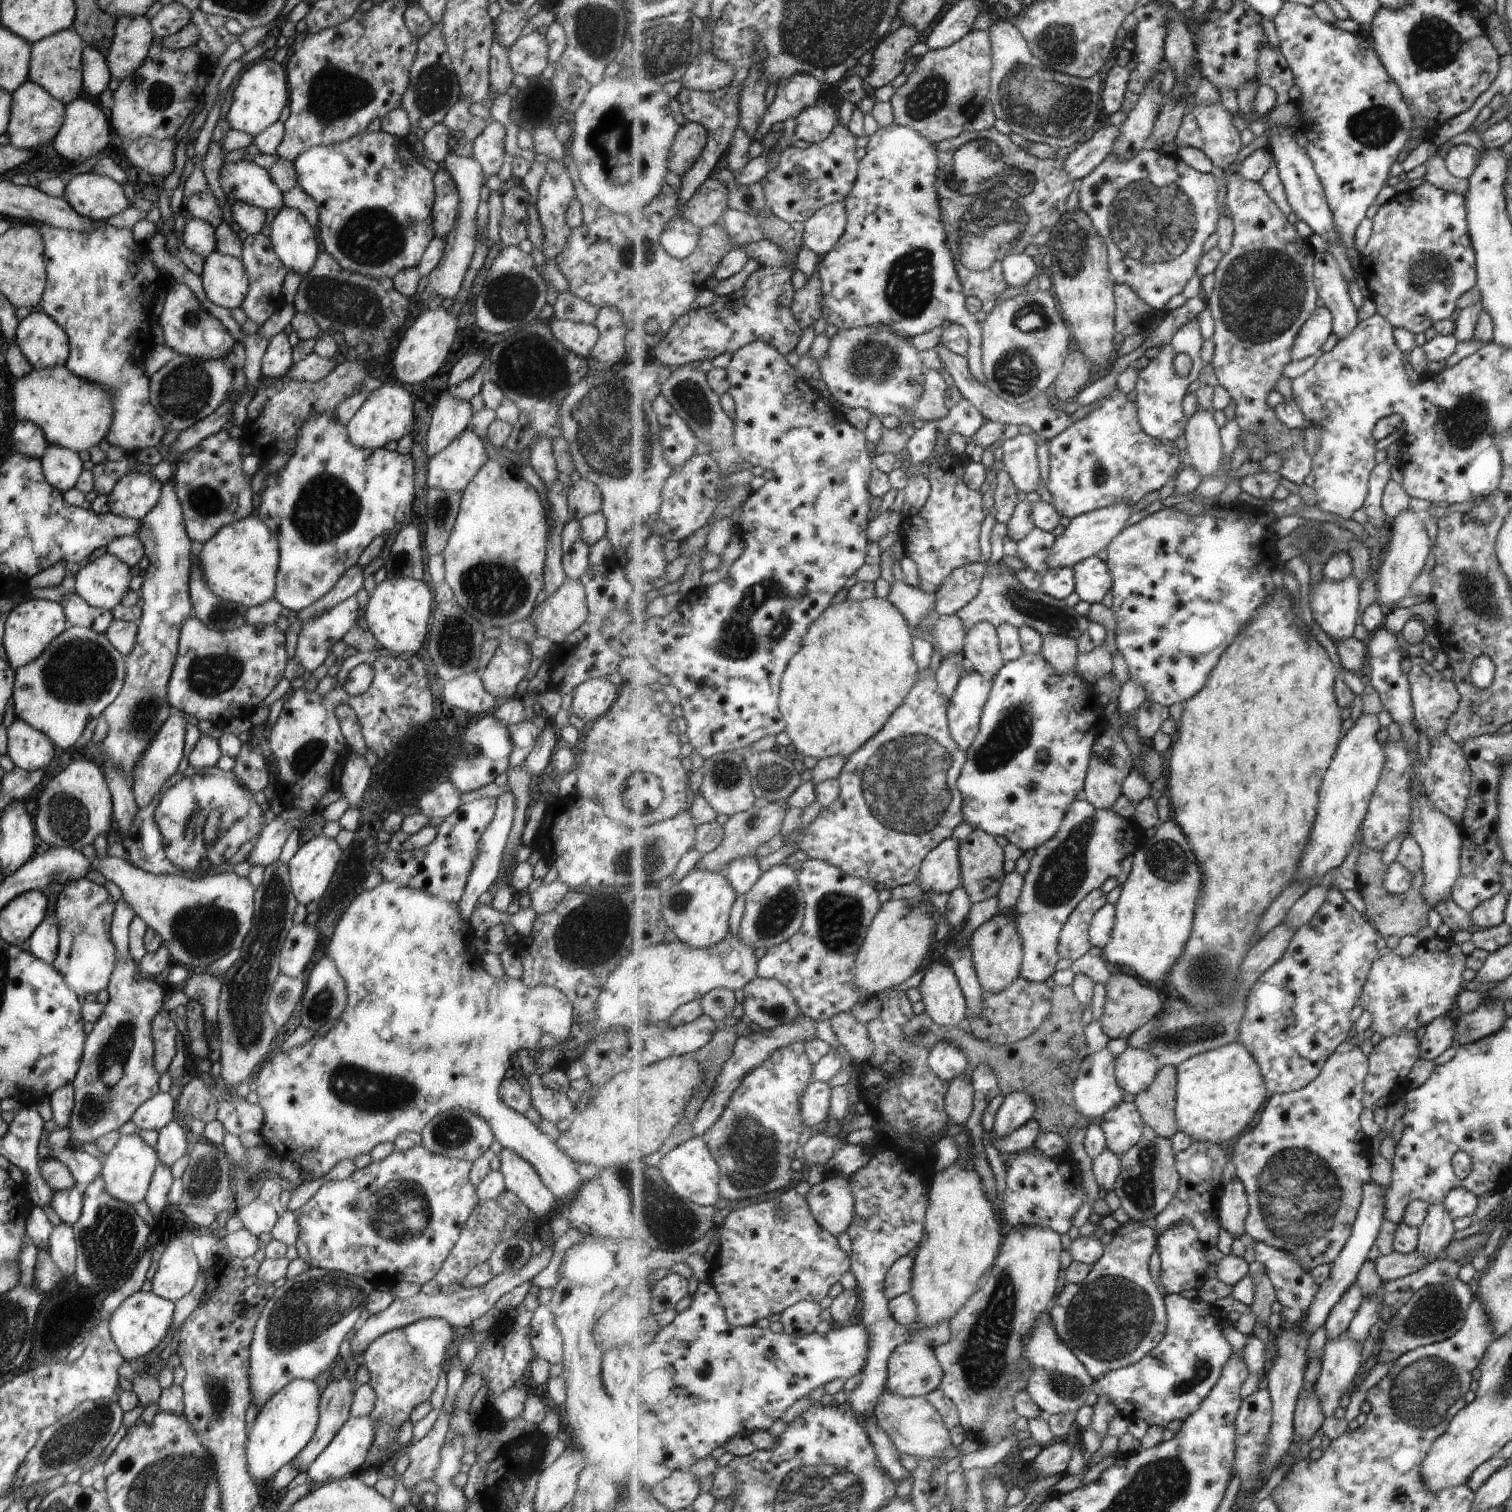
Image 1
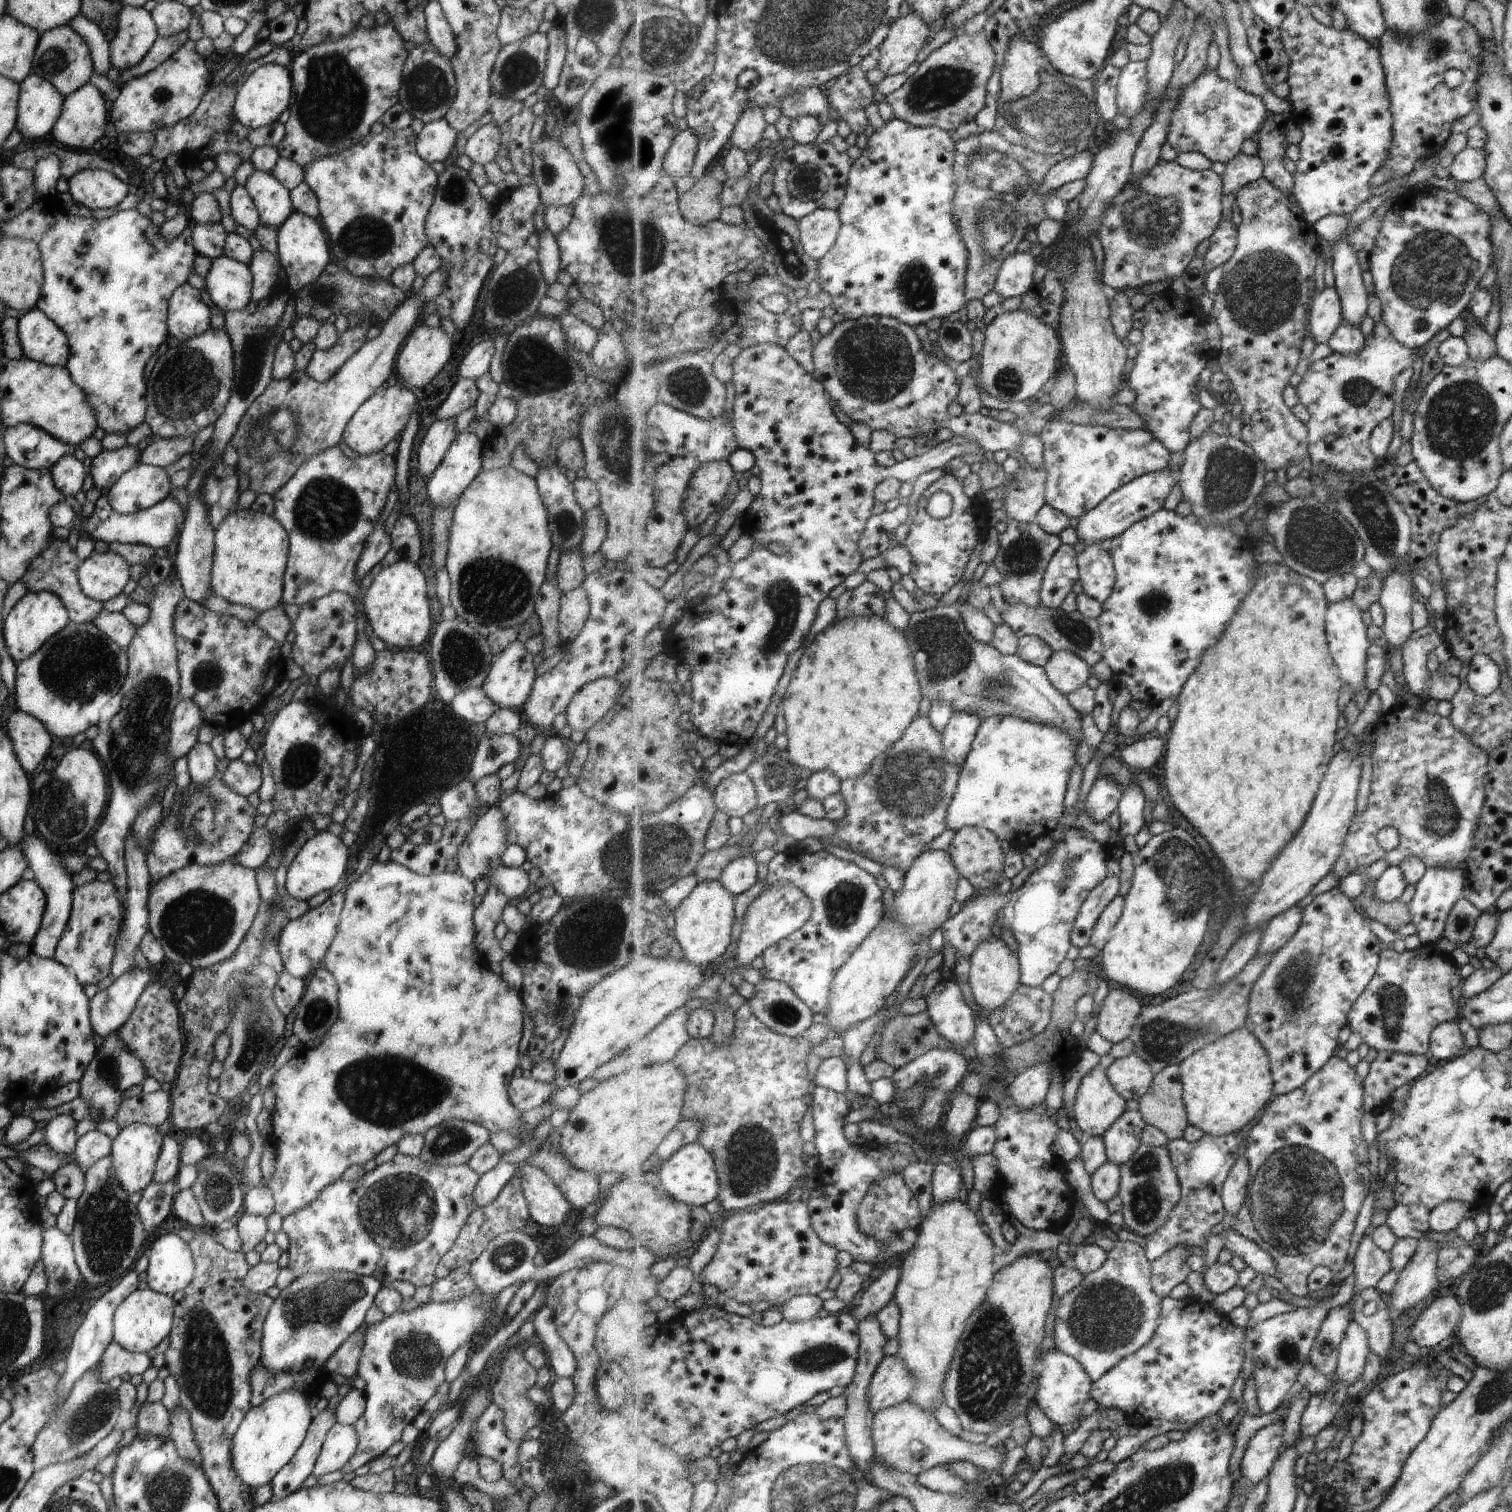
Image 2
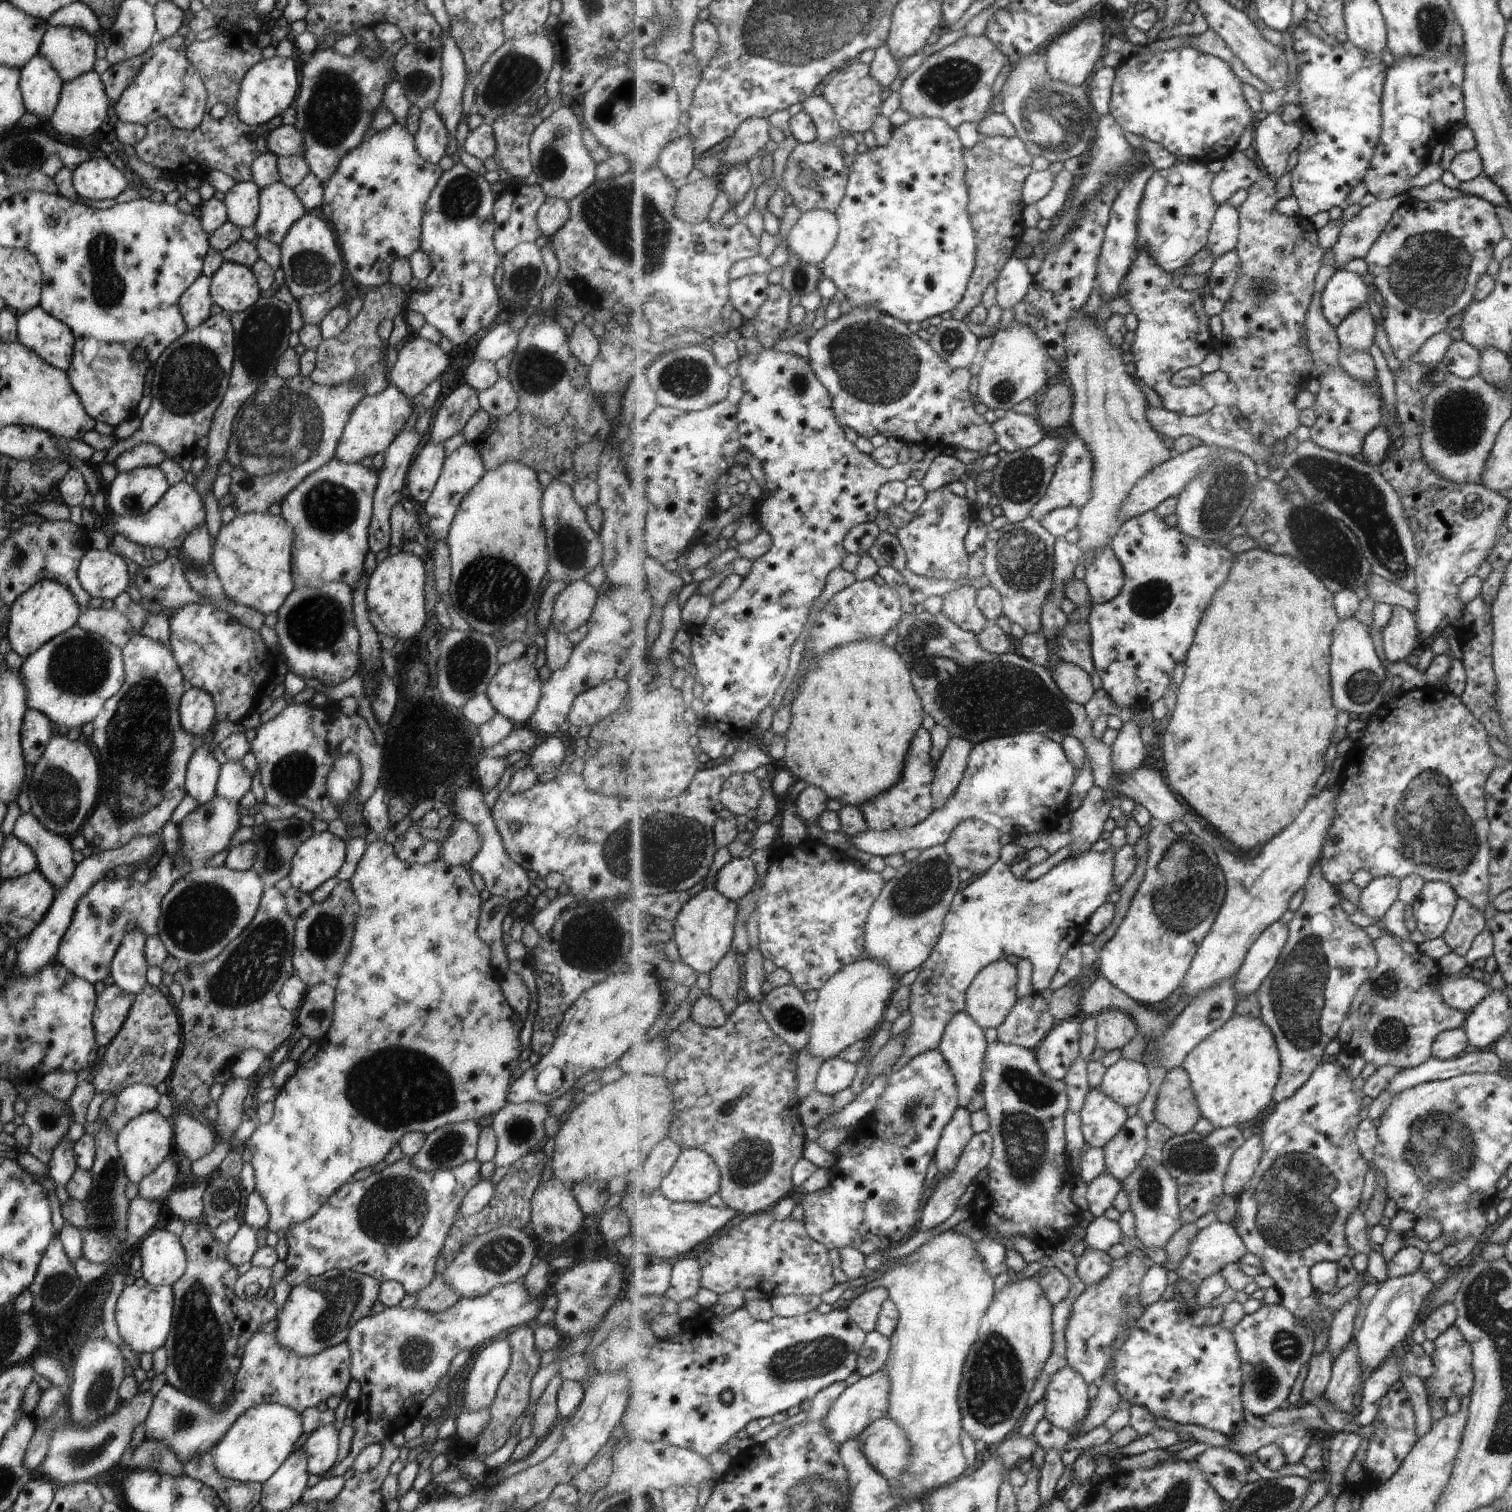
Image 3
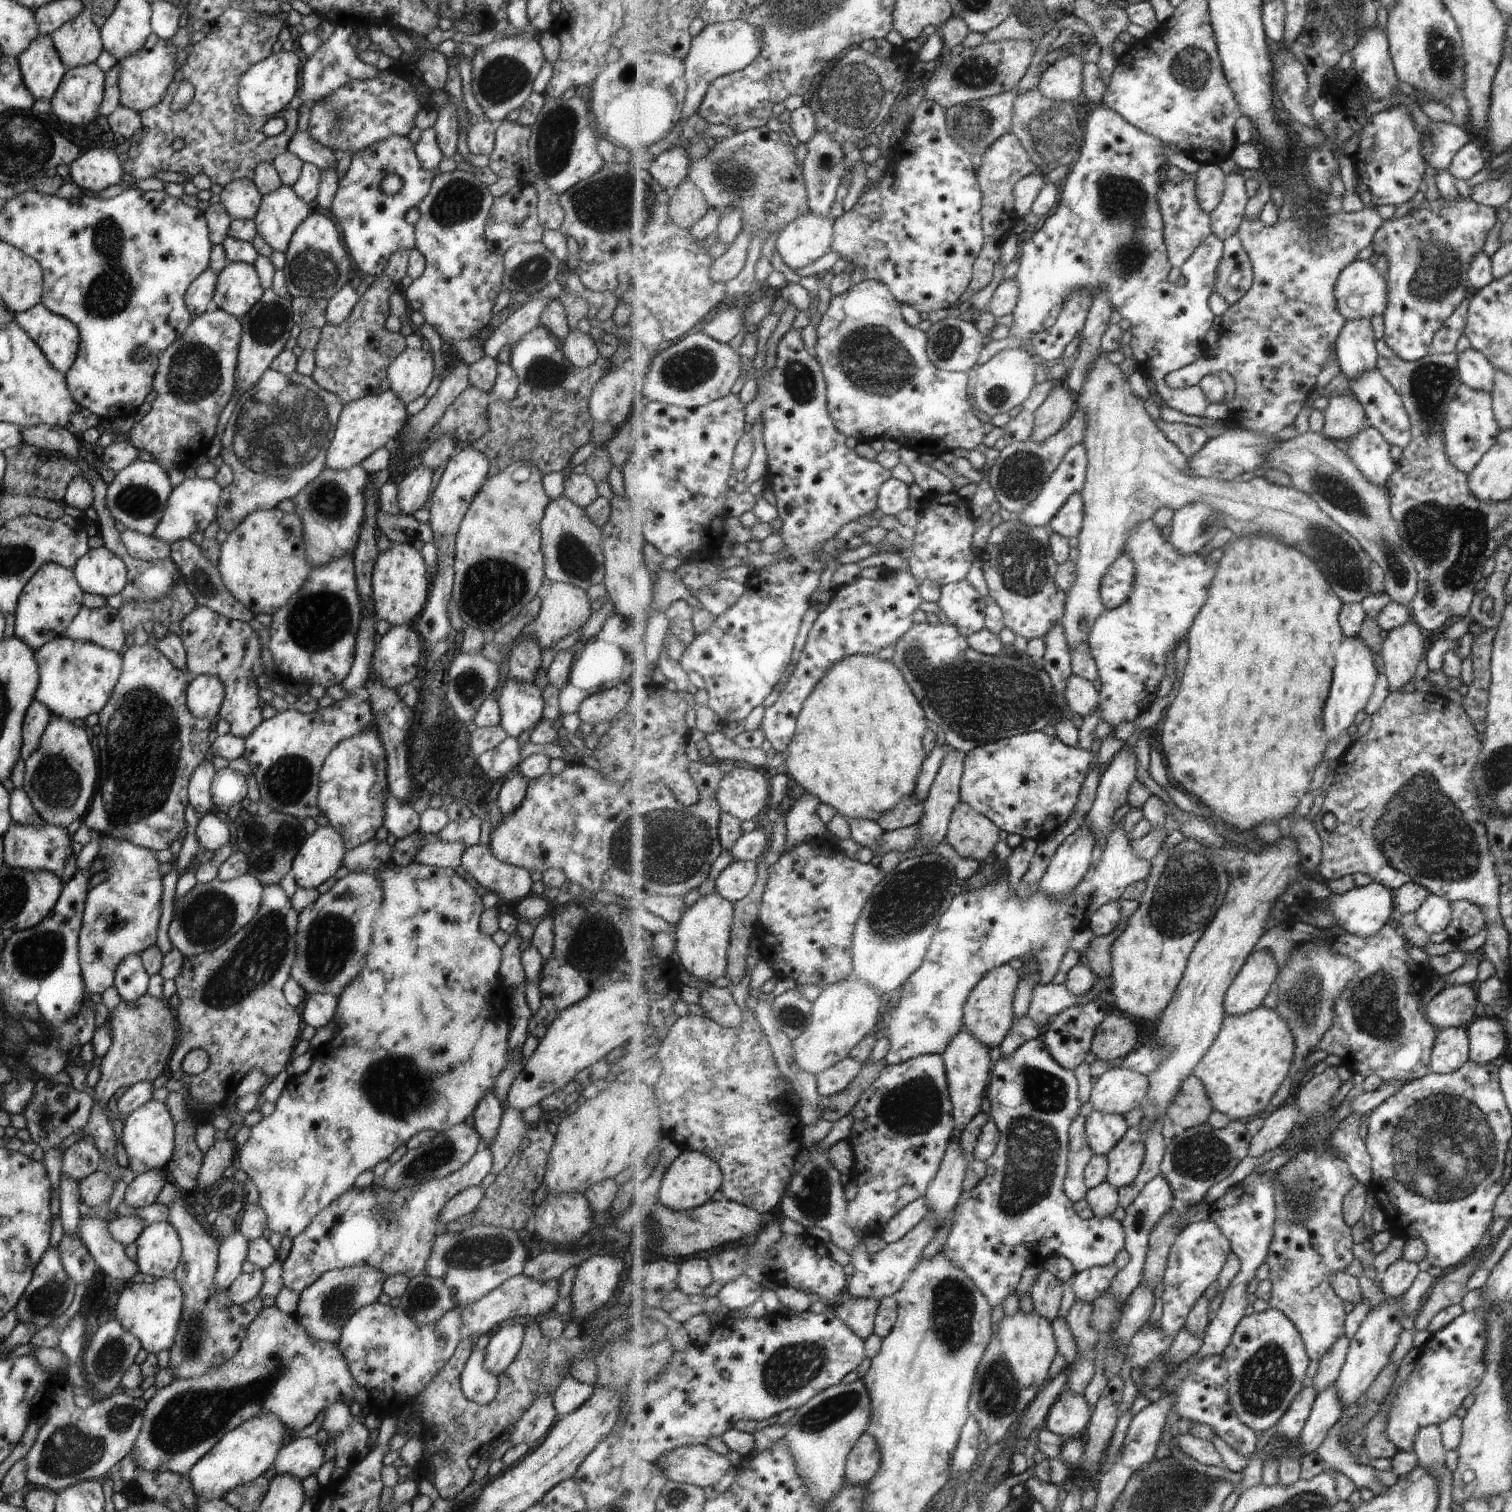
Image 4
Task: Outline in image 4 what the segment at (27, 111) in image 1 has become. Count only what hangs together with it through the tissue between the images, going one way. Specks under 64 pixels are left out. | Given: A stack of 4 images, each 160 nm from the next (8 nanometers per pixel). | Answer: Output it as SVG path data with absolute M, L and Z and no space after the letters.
M37 35L16 59L18 60L18 67L24 87L31 93L34 100L41 100L41 98L51 100L51 97L57 90L59 81L62 79L62 76L67 69L59 60L59 55L57 54L49 35Z

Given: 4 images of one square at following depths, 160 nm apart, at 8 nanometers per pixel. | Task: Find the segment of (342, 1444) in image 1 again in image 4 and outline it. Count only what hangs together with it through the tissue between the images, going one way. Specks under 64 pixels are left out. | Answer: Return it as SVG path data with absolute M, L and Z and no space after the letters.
M298 1437L296 1440L291 1440L291 1442L286 1438L283 1444L279 1447L271 1468L275 1469L276 1474L287 1473L288 1475L293 1475L299 1480L302 1480L309 1475L314 1475L317 1472L317 1469L324 1463L324 1448L325 1447L313 1437Z

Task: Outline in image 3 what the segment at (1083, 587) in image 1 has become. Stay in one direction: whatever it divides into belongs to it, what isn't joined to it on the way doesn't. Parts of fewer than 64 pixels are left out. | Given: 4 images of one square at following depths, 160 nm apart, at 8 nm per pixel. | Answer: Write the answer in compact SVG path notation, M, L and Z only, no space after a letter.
M1111 547L1099 551L1098 556L1084 555L1082 562L1086 569L1085 582L1093 604L1105 604L1119 596L1126 582L1126 573Z

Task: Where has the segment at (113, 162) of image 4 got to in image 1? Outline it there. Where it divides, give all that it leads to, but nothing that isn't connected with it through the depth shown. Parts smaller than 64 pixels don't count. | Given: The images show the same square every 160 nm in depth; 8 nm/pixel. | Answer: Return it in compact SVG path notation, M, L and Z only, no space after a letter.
M75 171L69 178L64 180L65 186L62 197L77 214L87 217L92 221L106 221L109 216L125 210L129 202L118 182L112 181L107 176L101 176L93 171L82 173Z

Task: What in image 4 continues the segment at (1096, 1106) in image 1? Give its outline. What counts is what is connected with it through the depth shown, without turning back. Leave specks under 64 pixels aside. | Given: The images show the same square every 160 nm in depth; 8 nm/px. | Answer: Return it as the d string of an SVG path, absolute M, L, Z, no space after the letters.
M1095 1109L1086 1117L1086 1139L1095 1155L1107 1156L1129 1130L1125 1118L1119 1113Z

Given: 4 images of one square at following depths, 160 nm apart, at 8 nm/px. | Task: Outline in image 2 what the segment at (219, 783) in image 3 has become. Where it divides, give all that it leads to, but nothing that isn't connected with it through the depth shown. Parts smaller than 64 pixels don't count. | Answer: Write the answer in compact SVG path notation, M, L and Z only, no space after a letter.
M239 758L229 760L219 780L237 794L247 797L260 790L261 772L255 763L244 764Z

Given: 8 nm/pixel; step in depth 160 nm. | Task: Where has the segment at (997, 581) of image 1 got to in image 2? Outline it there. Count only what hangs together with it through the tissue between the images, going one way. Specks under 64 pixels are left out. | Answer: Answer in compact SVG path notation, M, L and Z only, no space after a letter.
M1005 602L1005 610L1001 613L1004 623L1006 623L1017 634L1019 638L1026 635L1034 635L1045 640L1054 652L1065 650L1077 654L1079 658L1085 660L1089 666L1095 666L1097 662L1103 661L1103 642L1100 625L1097 619L1088 618L1079 611L1065 612L1063 608L1051 610L1041 603L1039 608L1031 606L1013 606Z

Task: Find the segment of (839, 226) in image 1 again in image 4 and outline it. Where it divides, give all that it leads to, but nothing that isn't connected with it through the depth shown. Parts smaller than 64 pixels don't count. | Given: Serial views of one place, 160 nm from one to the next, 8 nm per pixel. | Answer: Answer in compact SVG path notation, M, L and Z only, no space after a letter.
M811 211L780 232L775 250L784 264L793 270L799 270L825 256L833 243L834 219Z

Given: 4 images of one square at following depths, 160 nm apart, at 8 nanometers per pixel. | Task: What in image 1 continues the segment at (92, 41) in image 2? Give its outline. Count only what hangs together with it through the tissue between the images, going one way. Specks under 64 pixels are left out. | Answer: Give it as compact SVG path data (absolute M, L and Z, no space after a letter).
M85 45L82 50L82 94L97 100L101 92L107 89L109 78L106 57L101 51Z

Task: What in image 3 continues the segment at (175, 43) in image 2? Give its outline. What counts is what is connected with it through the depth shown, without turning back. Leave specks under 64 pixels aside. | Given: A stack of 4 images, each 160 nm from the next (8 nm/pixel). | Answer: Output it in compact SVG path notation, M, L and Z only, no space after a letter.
M148 48L139 56L112 64L109 70L99 74L105 94L111 104L119 100L119 95L123 92L123 89L127 88L142 64L149 59L149 56L151 56L150 50L151 48Z

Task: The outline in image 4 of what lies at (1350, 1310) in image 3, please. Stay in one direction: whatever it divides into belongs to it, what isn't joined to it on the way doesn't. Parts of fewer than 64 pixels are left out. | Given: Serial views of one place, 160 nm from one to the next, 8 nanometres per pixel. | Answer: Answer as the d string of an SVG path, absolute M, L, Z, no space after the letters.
M1347 1335L1340 1336L1330 1351L1319 1360L1318 1369L1311 1381L1318 1394L1338 1382L1349 1349L1350 1338Z

